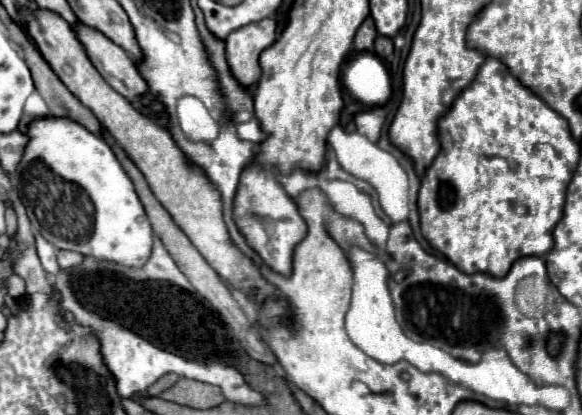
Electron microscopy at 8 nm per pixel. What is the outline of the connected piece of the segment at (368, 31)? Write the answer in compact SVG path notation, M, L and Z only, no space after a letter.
M365 18L365 22L359 26L357 34L355 34L355 40L353 40L353 48L357 52L365 52L365 50L373 50L373 44L375 44L375 38L377 38L377 30L375 30L375 24L373 24L373 18Z

